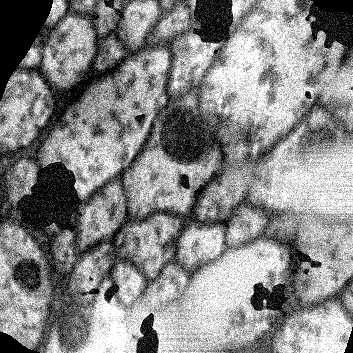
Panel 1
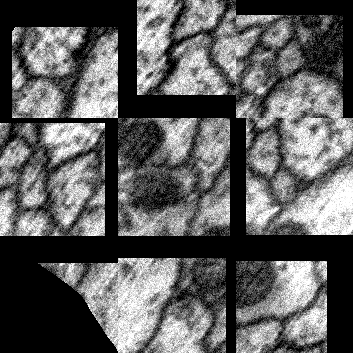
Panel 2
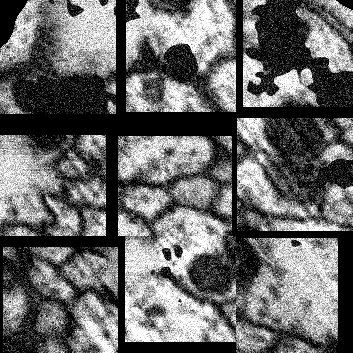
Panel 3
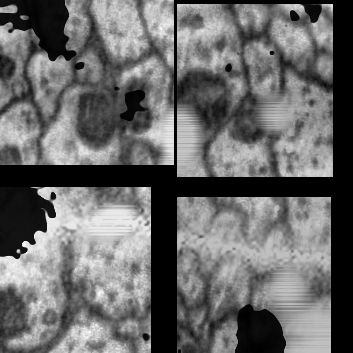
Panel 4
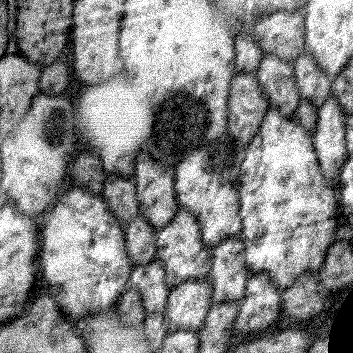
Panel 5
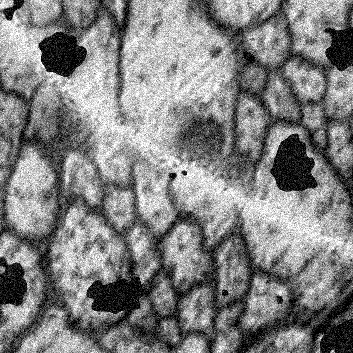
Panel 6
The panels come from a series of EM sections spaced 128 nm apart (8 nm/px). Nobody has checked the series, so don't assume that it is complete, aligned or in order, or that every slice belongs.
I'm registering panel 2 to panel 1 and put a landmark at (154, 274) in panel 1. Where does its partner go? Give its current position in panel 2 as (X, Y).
(239, 69)

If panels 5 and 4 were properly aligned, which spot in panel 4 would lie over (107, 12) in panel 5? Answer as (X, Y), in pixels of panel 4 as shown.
(125, 0)

